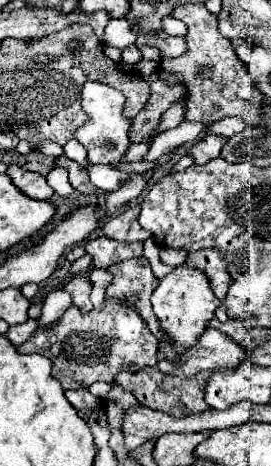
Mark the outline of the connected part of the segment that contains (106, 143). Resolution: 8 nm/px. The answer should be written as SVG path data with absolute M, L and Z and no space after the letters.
M86 81L82 89L82 109L90 115L90 121L76 131L76 139L86 147L90 163L104 163L114 165L122 159L124 151L128 149L128 127L130 119L122 115L124 95L100 81Z

